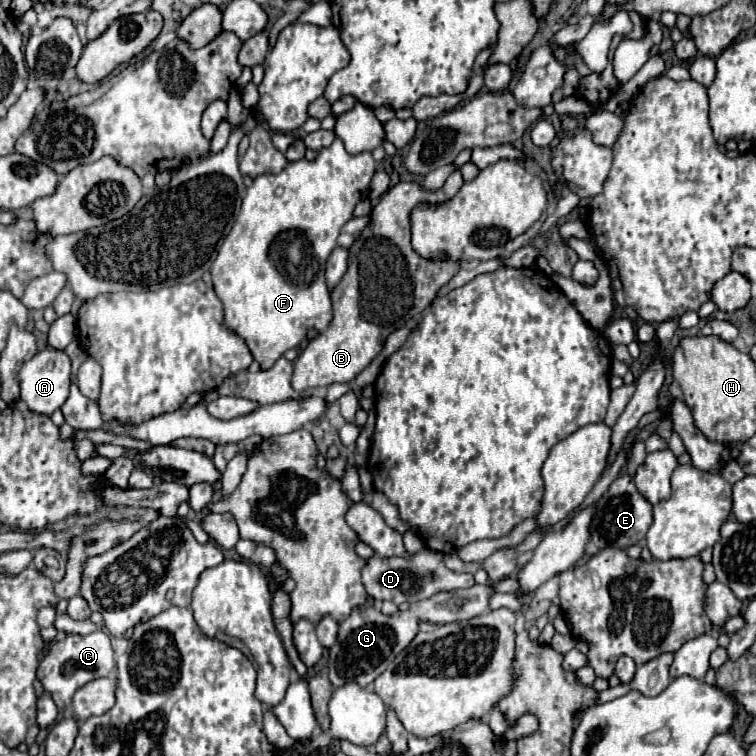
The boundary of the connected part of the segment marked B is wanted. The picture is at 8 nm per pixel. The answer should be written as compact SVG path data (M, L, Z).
M455 170L435 192L423 190L419 182L399 182L383 194L371 210L369 226L349 248L349 268L345 276L331 292L333 320L329 328L311 340L293 362L293 390L305 392L309 388L325 388L333 382L351 382L383 350L393 330L415 320L431 306L437 292L455 276L461 262L449 260L449 256L441 260L421 260L411 246L409 212L417 204L443 204L451 200L461 184L461 172Z

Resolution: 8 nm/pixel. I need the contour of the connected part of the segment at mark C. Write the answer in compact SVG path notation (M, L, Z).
M97 630L87 636L71 634L63 642L55 642L49 650L49 654L43 658L43 662L37 668L37 678L41 680L43 688L51 692L55 704L59 710L65 710L71 704L73 694L85 686L91 680L105 678L113 672L115 668L115 658L113 658L113 648L109 642L109 636L103 630Z

